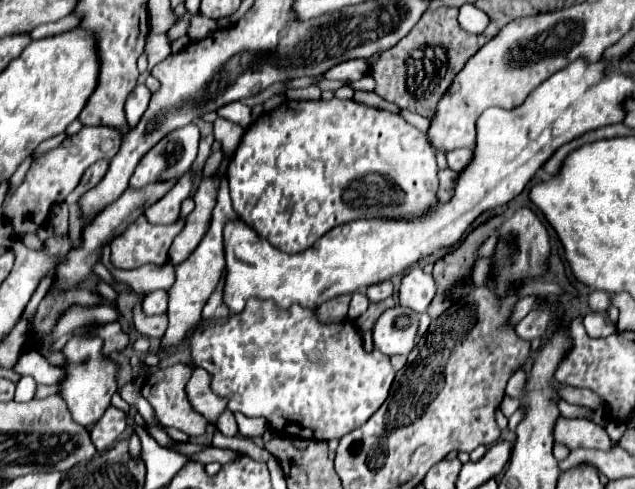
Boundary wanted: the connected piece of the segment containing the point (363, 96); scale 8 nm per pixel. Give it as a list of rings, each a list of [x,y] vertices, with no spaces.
[[[355,91],[353,99],[359,101],[359,103],[363,103],[363,105],[371,105],[371,107],[379,107],[379,109],[387,109],[387,111],[399,113],[399,107],[383,101],[383,99],[381,99],[377,93],[373,93],[373,91]]]

